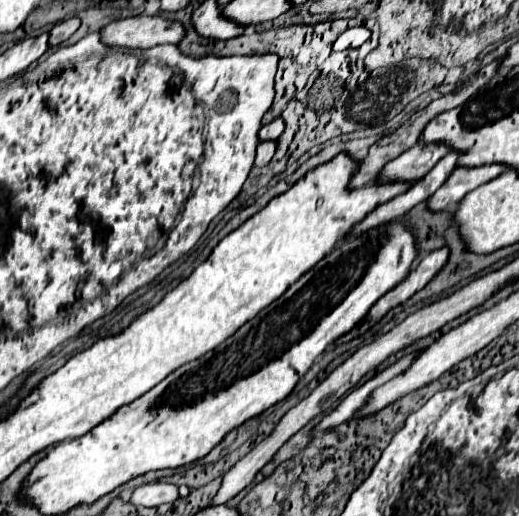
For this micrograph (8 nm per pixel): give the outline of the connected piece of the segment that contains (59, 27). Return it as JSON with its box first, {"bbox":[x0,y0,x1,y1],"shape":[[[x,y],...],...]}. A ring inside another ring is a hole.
{"bbox":[50,18,80,48],"shape":[[[68,18],[58,22],[52,30],[50,30],[50,48],[60,46],[64,40],[68,40],[76,30],[80,28],[80,20],[78,18]]]}

